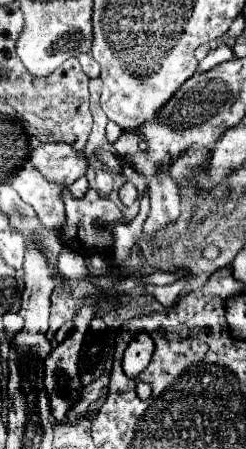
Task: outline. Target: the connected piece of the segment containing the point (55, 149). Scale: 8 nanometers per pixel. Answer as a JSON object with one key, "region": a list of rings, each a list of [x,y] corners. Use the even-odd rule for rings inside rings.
{"region":[[[38,144],[30,148],[28,162],[48,180],[62,186],[70,186],[76,178],[88,170],[88,160],[82,152],[76,152],[68,144]]]}

